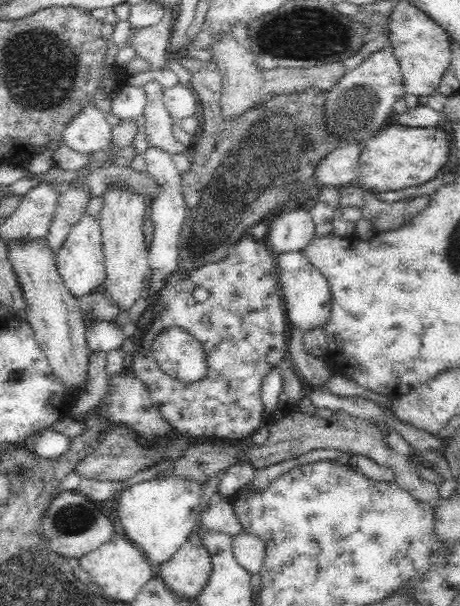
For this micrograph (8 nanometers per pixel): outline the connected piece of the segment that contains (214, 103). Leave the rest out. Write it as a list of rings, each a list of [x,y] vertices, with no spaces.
[[[181,56],[177,58],[179,63],[187,69],[190,74],[190,86],[196,94],[197,100],[201,103],[202,116],[200,125],[201,129],[195,134],[193,144],[188,149],[189,161],[191,162],[188,170],[181,172],[181,193],[183,193],[183,202],[185,203],[185,216],[183,222],[183,228],[180,232],[180,243],[178,246],[178,268],[181,273],[204,266],[211,262],[221,261],[221,258],[225,258],[229,252],[229,248],[233,246],[245,234],[247,228],[251,228],[255,223],[265,220],[265,216],[275,210],[275,208],[283,207],[287,208],[289,200],[295,196],[297,191],[307,189],[312,184],[317,187],[316,182],[316,168],[321,164],[322,160],[333,150],[335,150],[340,144],[337,135],[329,133],[329,125],[327,125],[327,115],[325,115],[324,106],[327,93],[322,88],[316,86],[309,86],[309,88],[303,88],[303,90],[297,90],[297,92],[289,92],[289,94],[275,94],[275,96],[269,96],[267,100],[261,100],[259,104],[253,104],[253,108],[249,108],[245,112],[241,112],[240,116],[235,119],[225,119],[221,110],[221,103],[219,96],[222,94],[222,72],[217,67],[217,64],[211,60],[209,62],[203,62],[203,60],[193,59],[187,56]]]

